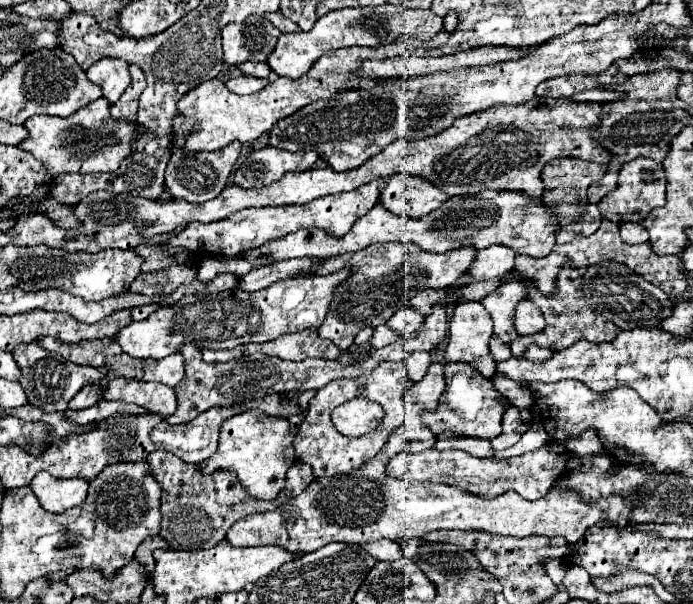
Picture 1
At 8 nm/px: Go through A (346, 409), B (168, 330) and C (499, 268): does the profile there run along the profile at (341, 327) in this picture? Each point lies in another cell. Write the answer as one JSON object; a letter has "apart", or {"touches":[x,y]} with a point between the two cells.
{"A":"apart","B":{"touches":[334,287]},"C":{"touches":[472,261]}}

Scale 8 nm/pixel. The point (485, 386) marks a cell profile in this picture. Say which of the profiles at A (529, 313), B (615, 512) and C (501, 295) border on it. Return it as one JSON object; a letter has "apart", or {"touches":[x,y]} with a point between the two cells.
{"A":"apart","B":{"touches":[438,405]},"C":"apart"}

